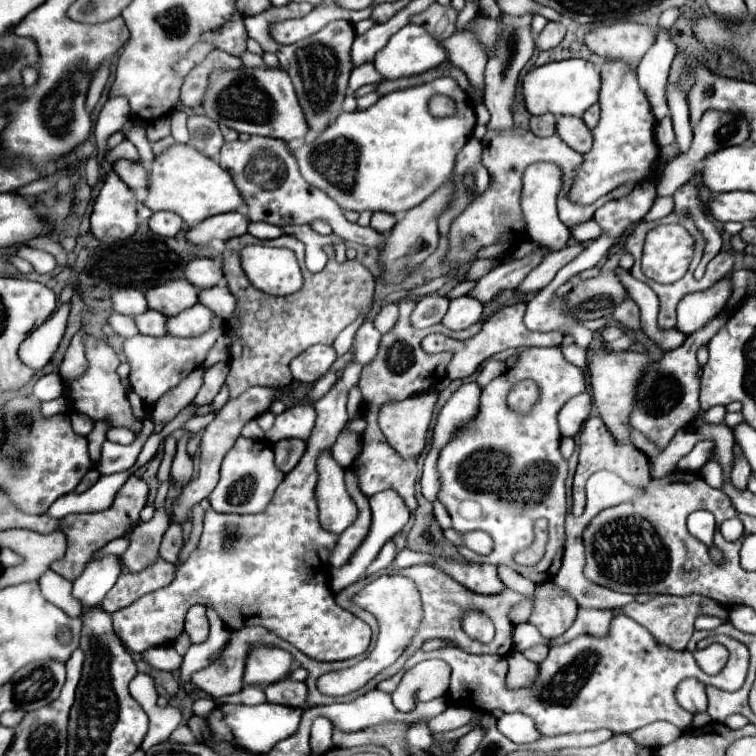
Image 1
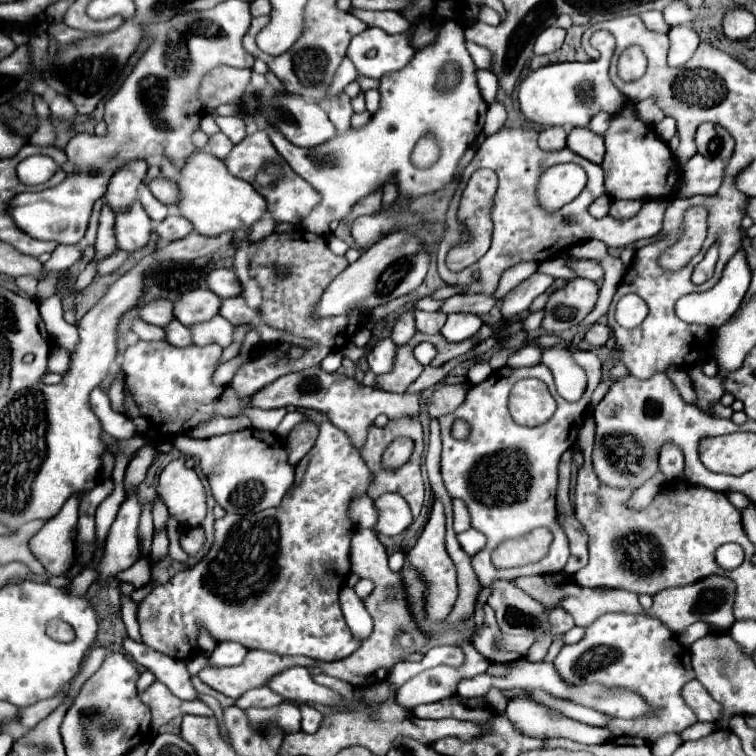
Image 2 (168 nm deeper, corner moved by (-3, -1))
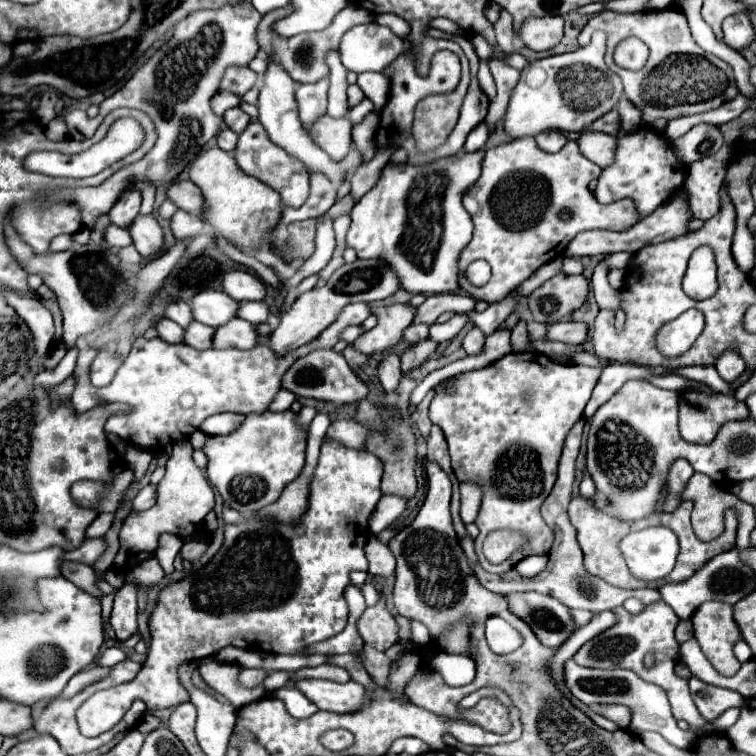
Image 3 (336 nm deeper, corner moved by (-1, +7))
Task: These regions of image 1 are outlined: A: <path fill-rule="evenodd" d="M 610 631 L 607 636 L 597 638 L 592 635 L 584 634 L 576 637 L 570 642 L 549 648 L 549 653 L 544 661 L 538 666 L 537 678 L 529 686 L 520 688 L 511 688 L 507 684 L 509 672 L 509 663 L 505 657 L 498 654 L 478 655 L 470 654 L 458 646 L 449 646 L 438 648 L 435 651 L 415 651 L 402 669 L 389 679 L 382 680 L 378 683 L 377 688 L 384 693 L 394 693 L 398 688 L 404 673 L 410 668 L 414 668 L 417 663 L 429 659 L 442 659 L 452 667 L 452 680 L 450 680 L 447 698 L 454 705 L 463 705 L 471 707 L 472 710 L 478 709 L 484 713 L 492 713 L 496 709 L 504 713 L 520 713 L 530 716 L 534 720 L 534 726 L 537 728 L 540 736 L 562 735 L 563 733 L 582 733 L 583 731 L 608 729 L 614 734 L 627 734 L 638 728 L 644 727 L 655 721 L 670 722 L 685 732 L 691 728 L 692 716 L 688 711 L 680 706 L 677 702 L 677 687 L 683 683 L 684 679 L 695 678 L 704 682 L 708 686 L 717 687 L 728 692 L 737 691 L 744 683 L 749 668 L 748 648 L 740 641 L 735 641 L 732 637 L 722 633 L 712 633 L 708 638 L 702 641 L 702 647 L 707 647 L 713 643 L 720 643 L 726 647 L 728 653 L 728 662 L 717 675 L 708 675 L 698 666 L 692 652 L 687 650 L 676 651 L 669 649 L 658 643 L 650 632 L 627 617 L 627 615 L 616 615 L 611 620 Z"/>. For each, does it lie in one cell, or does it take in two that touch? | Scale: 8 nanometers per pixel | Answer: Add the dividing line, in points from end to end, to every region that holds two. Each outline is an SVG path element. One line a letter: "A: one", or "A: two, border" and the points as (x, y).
A: one

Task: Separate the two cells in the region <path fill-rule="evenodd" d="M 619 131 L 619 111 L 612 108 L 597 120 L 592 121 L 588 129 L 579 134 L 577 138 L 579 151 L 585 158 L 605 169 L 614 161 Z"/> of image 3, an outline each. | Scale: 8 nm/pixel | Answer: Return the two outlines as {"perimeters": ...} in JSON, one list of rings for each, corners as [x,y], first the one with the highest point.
{"perimeters":[[[[612,108],[597,120],[592,121],[588,131],[603,132],[618,137],[620,131],[620,115],[616,108]]],[[[586,130],[579,134],[577,145],[585,158],[605,169],[614,161],[616,141],[612,134]]]]}

